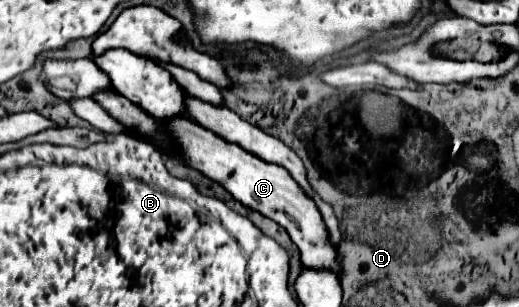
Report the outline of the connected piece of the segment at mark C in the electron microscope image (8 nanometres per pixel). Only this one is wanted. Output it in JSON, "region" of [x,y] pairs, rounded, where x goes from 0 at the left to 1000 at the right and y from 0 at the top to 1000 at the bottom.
{"region":[[[341,378],[341,391],[318,391],[318,417],[333,430],[333,469],[337,482],[349,482],[349,508],[356,508],[356,521],[341,521],[345,534],[364,541],[422,593],[453,651],[487,678],[491,691],[503,691],[507,704],[522,710],[541,743],[549,743],[561,782],[572,795],[580,821],[580,853],[588,866],[626,873],[653,893],[657,873],[645,847],[649,814],[630,788],[630,749],[615,684],[607,678],[603,651],[584,632],[584,619],[572,606],[572,593],[557,573],[549,547],[499,521],[484,495],[472,495],[457,469],[434,463],[430,450],[414,443],[410,430],[387,417],[383,404],[353,378]]]}

